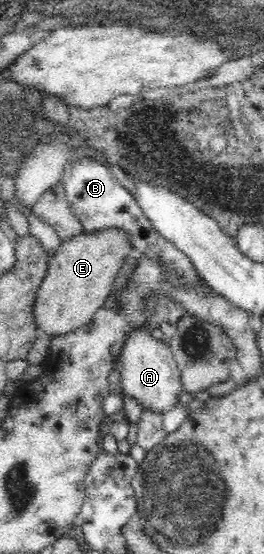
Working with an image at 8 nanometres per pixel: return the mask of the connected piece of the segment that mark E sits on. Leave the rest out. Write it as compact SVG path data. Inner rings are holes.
M119 227L85 230L62 240L52 254L46 275L41 283L35 301L36 325L43 331L63 335L91 321L95 312L111 295L119 271L127 257L134 254L129 232Z

